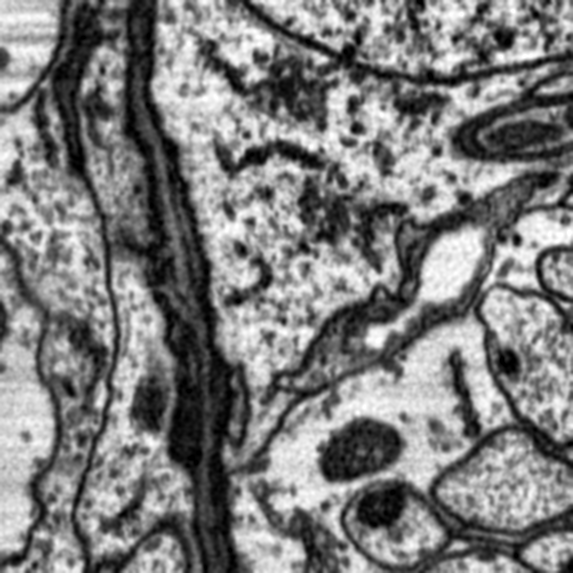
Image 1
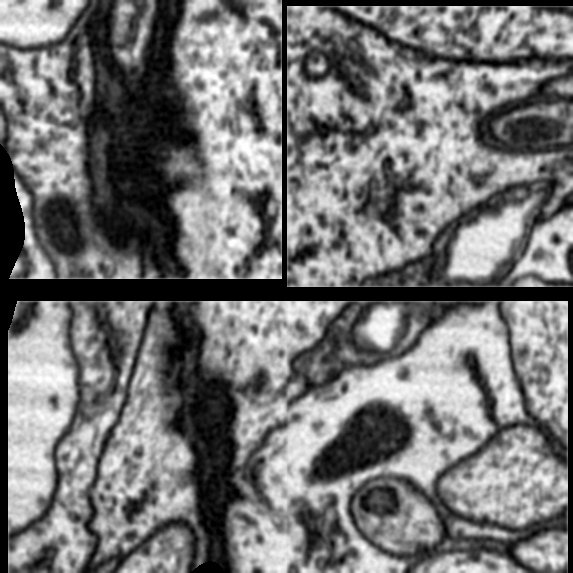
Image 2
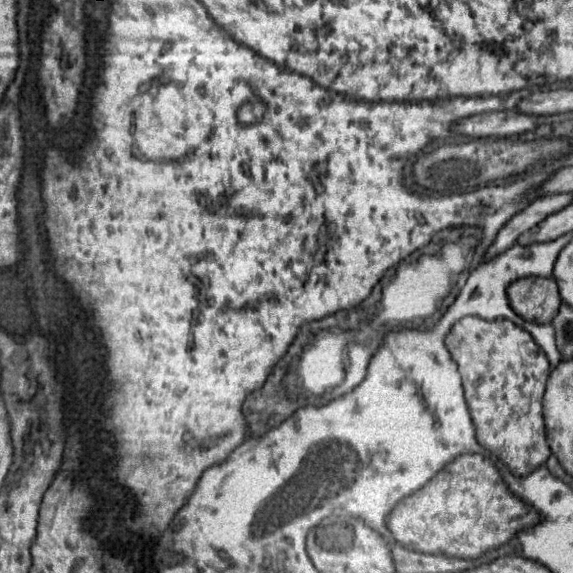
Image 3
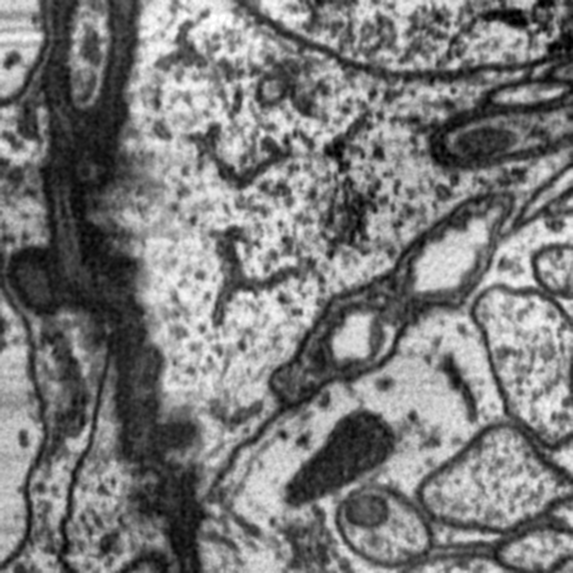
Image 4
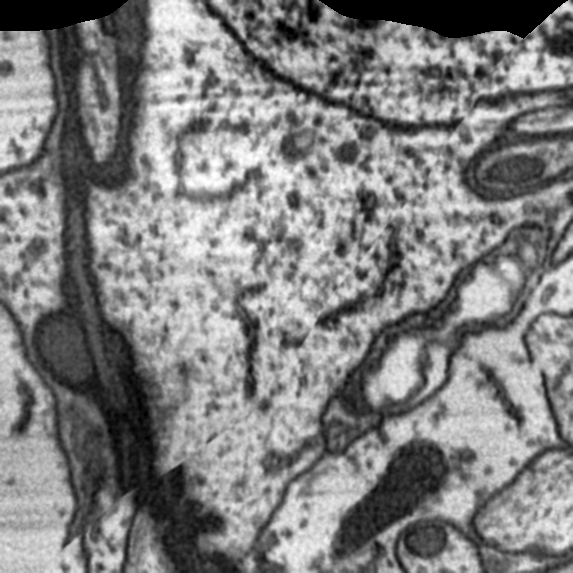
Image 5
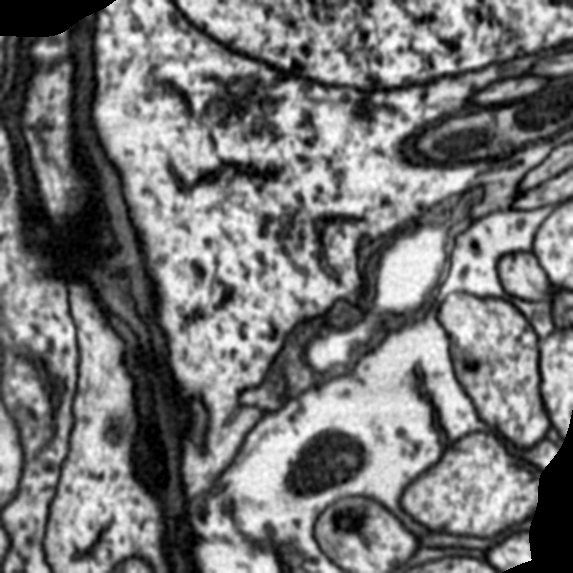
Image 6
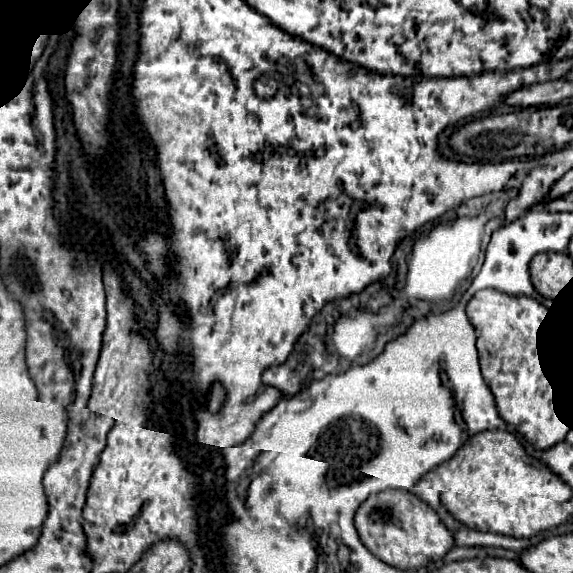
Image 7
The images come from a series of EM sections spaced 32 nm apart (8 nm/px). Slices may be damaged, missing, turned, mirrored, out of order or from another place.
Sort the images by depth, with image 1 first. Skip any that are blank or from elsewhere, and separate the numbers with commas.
1, 6, 7, 2, 4, 3, 5

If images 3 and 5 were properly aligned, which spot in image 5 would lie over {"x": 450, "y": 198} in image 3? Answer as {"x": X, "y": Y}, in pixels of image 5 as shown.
{"x": 520, "y": 196}

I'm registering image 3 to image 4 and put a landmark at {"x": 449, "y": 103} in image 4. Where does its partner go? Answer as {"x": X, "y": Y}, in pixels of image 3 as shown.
{"x": 425, "y": 131}

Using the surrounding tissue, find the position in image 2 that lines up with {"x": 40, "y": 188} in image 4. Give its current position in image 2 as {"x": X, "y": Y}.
{"x": 75, "y": 133}

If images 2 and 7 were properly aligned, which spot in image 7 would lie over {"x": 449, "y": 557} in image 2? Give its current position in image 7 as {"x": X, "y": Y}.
{"x": 453, "y": 567}

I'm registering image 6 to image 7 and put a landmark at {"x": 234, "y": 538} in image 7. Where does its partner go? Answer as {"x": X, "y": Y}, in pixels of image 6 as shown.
{"x": 194, "y": 559}

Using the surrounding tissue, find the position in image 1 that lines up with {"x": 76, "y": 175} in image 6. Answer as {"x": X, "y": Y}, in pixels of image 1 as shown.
{"x": 123, "y": 150}

